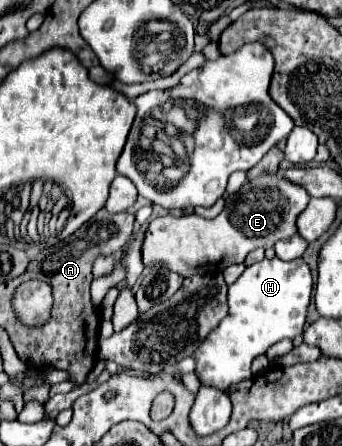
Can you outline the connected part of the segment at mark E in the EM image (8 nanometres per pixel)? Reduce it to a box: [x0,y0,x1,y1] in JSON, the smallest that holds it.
[141,175,307,277]

